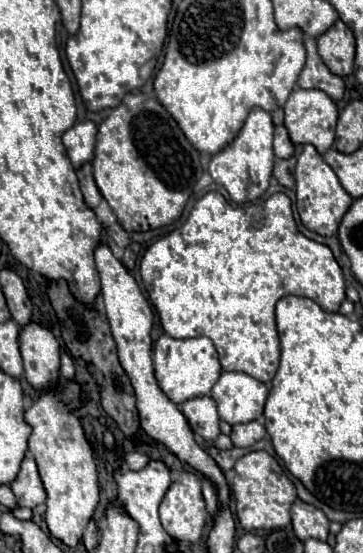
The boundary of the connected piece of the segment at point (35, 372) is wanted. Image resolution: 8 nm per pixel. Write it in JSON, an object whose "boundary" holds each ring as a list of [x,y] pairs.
{"boundary":[[[37,322],[21,326],[19,350],[23,356],[25,378],[31,386],[41,390],[41,386],[47,386],[53,378],[59,378],[59,342],[51,330]]]}

